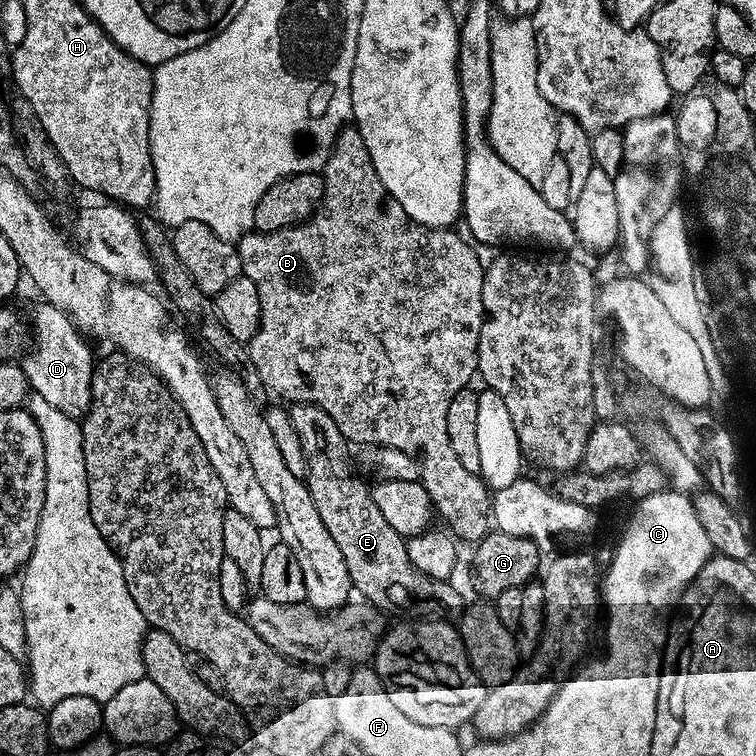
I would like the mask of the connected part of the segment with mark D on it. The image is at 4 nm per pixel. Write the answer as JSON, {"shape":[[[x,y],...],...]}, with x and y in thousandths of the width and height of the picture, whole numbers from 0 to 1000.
{"shape":[[[49,402],[42,413],[42,423],[40,418],[40,450],[48,454],[48,462],[29,476],[38,515],[44,520],[49,519],[62,538],[82,542],[82,548],[89,550],[110,552],[122,530],[124,470],[116,462],[118,451],[86,413],[70,402]]]}

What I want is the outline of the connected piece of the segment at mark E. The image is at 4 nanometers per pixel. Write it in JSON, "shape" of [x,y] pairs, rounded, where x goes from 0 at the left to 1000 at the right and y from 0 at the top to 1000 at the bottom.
{"shape":[[[388,533],[381,540],[384,548],[384,558],[389,558],[389,569],[394,569],[394,579],[399,579],[399,597],[405,601],[405,611],[407,612],[407,628],[405,631],[405,639],[410,648],[410,659],[415,659],[415,669],[421,669],[421,681],[426,684],[426,690],[431,690],[431,701],[437,701],[437,708],[442,710],[442,717],[447,717],[447,728],[452,728],[452,735],[458,738],[458,746],[460,749],[460,758],[466,765],[466,776],[472,784],[478,783],[480,792],[492,802],[512,807],[513,803],[525,804],[529,810],[536,810],[536,816],[540,817],[575,817],[578,820],[593,820],[594,816],[603,817],[612,811],[616,803],[616,792],[607,783],[606,779],[598,774],[598,770],[593,767],[575,767],[569,765],[563,759],[558,759],[548,749],[548,743],[542,743],[542,733],[540,731],[540,721],[536,710],[526,706],[526,701],[521,701],[521,696],[516,696],[516,690],[511,690],[509,683],[505,681],[505,675],[500,675],[499,667],[495,664],[488,642],[480,640],[474,631],[466,626],[466,614],[460,610],[460,593],[463,594],[462,583],[456,582],[452,569],[447,569],[447,563],[442,558],[442,553],[437,553],[437,548],[431,548],[431,542],[426,542],[421,537],[414,534],[393,534]]]}

